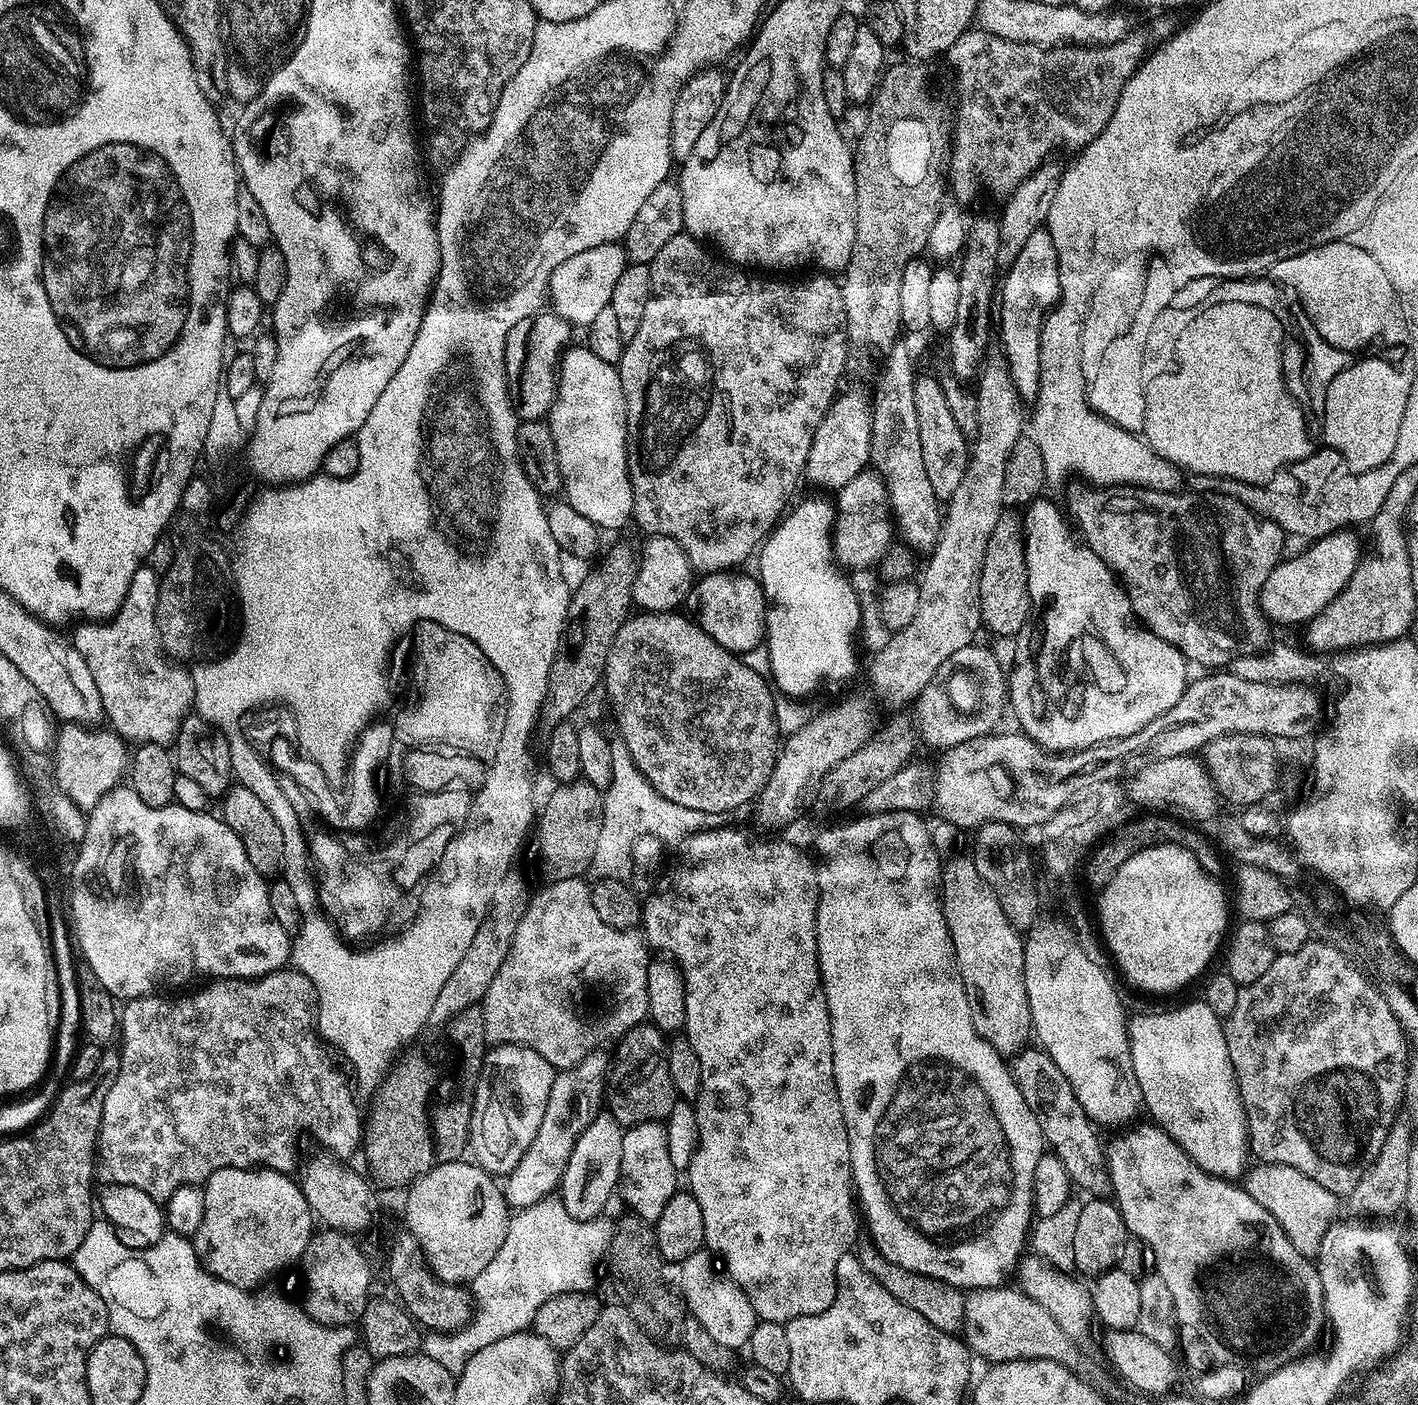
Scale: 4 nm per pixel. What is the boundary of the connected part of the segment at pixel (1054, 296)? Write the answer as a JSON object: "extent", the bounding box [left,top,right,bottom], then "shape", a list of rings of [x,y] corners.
{"extent":[998,230,1060,402],"shape":[[[1047,230],[1030,234],[1022,254],[1003,273],[998,284],[998,328],[1002,355],[1012,375],[1016,395],[1024,402],[1035,401],[1040,393],[1040,347],[1044,317],[1060,298],[1060,271],[1054,242]]]}

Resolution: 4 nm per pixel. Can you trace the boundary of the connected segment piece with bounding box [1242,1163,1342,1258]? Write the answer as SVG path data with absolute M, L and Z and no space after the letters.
M1257 1163L1256 1168L1249 1167L1242 1177L1242 1187L1282 1226L1286 1238L1290 1238L1294 1250L1309 1258L1315 1257L1322 1246L1322 1238L1326 1238L1326 1230L1337 1219L1336 1211L1342 1208L1341 1197L1335 1196L1326 1186L1318 1186L1314 1178L1306 1178L1302 1170L1294 1170L1294 1166L1281 1164Z

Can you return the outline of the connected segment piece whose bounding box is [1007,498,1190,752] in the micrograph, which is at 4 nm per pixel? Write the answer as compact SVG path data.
M1047 498L1033 500L1023 509L1022 515L1022 543L1024 546L1024 566L1028 575L1028 596L1032 600L1032 612L1034 615L1025 624L1019 636L1015 637L1016 653L1012 656L1012 668L1007 673L1008 699L1011 711L1016 711L1016 720L1019 731L1025 736L1038 742L1049 752L1079 752L1081 748L1089 748L1095 744L1103 744L1105 740L1117 740L1126 738L1142 726L1157 720L1162 714L1166 714L1182 698L1182 694L1188 689L1190 675L1188 676L1189 661L1185 660L1179 648L1170 646L1158 634L1154 634L1149 628L1141 626L1140 620L1134 614L1130 606L1130 598L1124 593L1124 586L1117 576L1090 550L1088 545L1078 539L1077 533L1070 527L1065 513L1056 504L1051 504Z

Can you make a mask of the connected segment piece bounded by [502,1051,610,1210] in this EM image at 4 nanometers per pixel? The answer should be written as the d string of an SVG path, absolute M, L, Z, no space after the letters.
M603 1051L592 1052L575 1068L556 1072L550 1086L550 1099L546 1102L546 1114L542 1114L542 1122L538 1125L538 1134L534 1134L534 1142L526 1146L526 1154L518 1158L518 1166L514 1166L514 1170L507 1173L505 1180L508 1181L503 1181L502 1191L509 1209L529 1208L559 1189L566 1162L570 1162L574 1142L605 1107L604 1090L610 1060L604 1055Z

